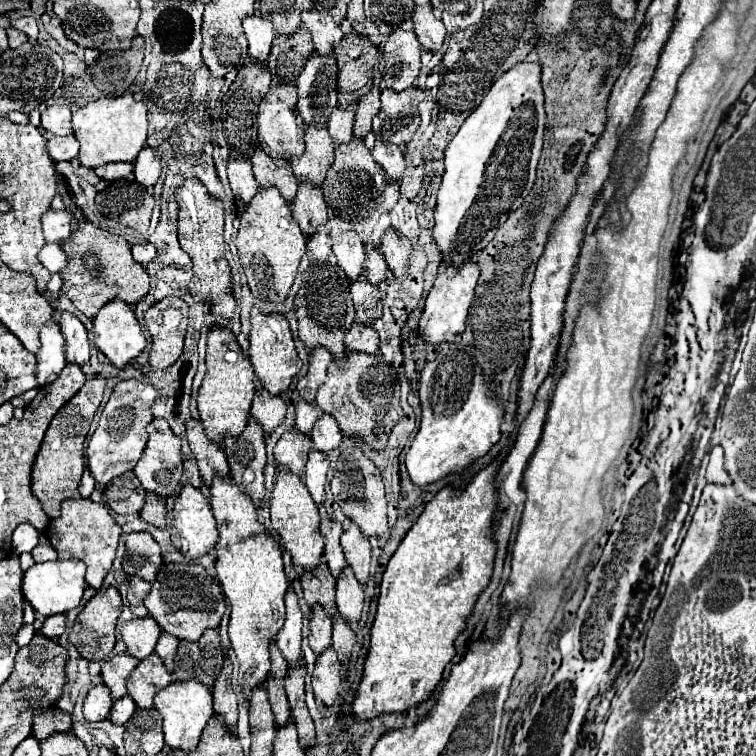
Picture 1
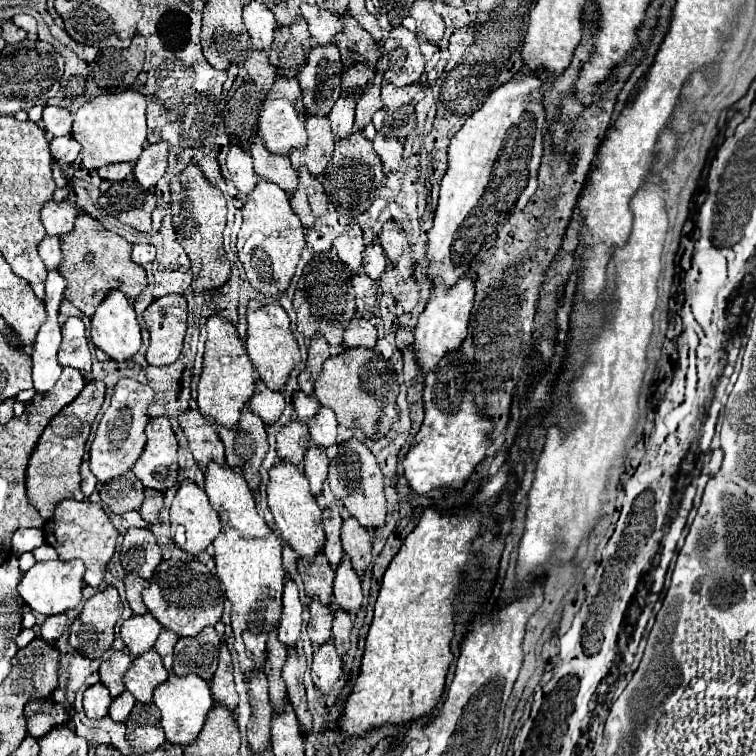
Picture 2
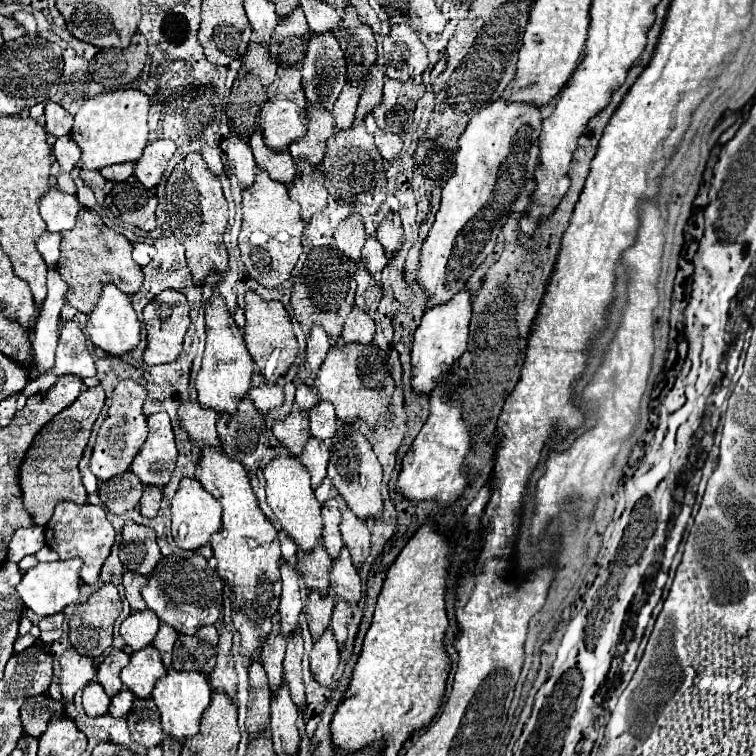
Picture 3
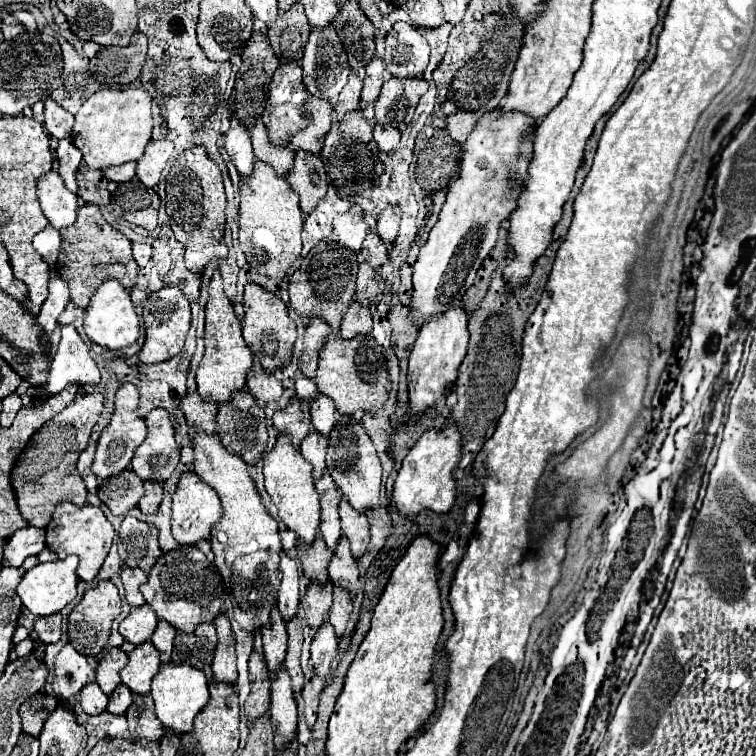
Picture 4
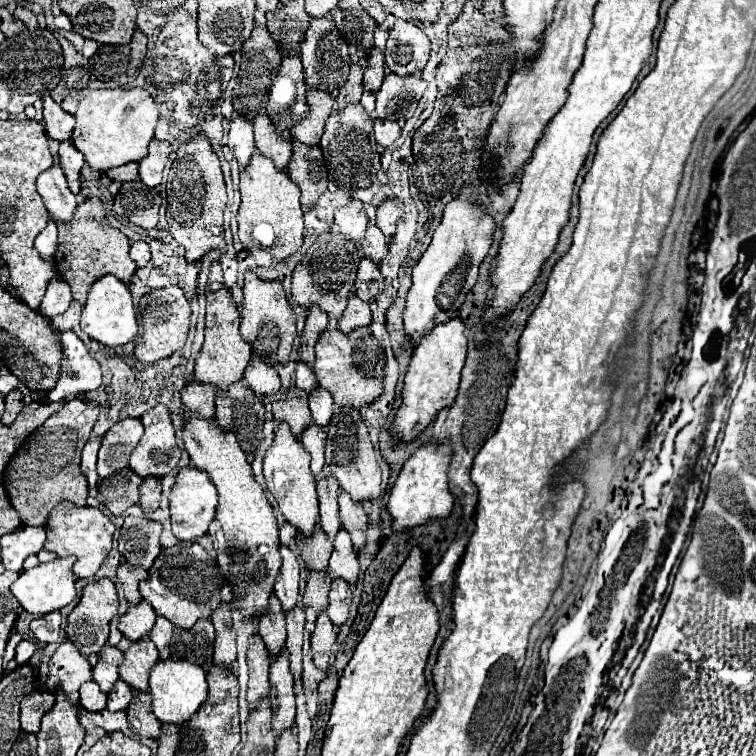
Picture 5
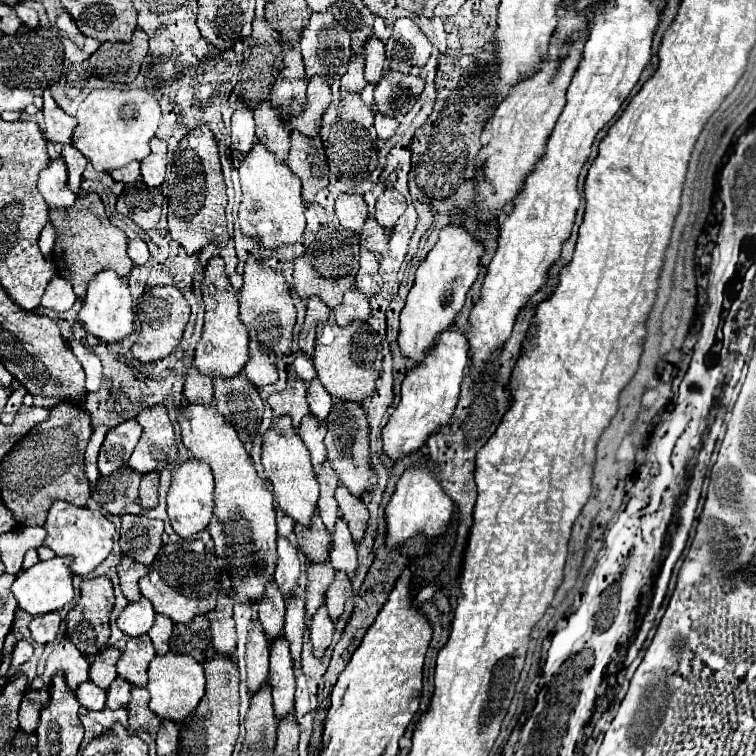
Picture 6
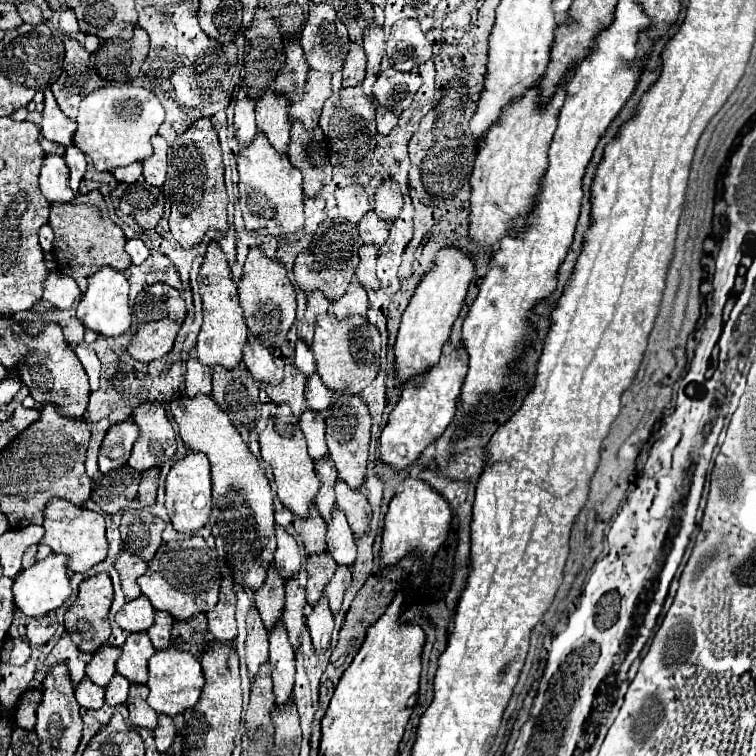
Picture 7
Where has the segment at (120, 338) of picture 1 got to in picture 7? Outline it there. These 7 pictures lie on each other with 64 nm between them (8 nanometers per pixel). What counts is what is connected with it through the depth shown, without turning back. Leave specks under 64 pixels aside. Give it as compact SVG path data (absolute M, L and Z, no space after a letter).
M104 266L88 278L88 290L80 296L80 302L78 302L78 320L86 328L102 336L120 336L130 328L132 314L128 306L128 280L124 272Z

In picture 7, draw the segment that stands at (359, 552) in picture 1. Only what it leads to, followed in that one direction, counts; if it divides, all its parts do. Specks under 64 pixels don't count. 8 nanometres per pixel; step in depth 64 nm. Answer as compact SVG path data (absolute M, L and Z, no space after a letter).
M340 478L336 480L336 504L346 514L348 524L356 538L360 538L372 520L372 508L366 500L366 496L360 490L352 490L348 484L344 484Z

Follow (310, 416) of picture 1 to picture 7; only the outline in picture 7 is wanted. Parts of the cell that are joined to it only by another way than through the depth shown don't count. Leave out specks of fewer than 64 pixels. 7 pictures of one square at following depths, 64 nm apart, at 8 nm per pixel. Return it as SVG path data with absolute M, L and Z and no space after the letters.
M300 338L296 340L296 350L294 350L294 364L296 364L296 368L298 368L302 374L306 374L306 376L310 376L310 374L314 374L314 372L316 372L314 354L312 354L310 346L308 346L306 342L302 342Z

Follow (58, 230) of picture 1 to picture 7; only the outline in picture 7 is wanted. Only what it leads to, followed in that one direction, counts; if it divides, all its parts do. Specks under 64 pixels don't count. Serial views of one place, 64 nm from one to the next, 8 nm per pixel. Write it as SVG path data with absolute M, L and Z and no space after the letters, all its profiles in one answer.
M50 152L44 158L40 190L48 202L70 202L74 198L74 192L68 186L68 166L58 152Z

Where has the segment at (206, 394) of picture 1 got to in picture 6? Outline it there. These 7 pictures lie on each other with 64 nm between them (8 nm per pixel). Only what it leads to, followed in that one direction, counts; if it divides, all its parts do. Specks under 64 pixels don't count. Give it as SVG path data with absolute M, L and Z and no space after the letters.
M212 256L204 268L202 298L204 298L204 306L206 306L204 330L202 330L202 338L196 346L194 366L202 374L234 376L244 368L244 364L248 360L248 332L244 330L244 324L238 318L238 294L232 288L230 280L224 272L222 256Z

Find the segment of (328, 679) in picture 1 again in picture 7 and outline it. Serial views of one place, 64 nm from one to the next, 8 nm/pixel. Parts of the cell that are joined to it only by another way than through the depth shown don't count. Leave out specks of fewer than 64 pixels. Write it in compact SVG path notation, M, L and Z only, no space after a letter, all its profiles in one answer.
M320 598L320 602L316 602L316 606L312 608L312 612L306 618L306 626L310 630L312 642L316 650L328 650L330 648L330 634L334 628L334 616L328 608L328 598Z

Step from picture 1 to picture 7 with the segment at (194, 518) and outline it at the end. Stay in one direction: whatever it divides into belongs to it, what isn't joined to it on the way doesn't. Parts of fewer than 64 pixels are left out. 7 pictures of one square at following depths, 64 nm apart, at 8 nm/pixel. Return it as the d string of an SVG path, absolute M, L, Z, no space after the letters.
M190 452L182 458L178 458L166 478L166 510L172 520L172 526L178 532L192 534L200 530L208 518L210 518L210 494L212 494L212 480L210 480L210 464L206 454L200 452Z

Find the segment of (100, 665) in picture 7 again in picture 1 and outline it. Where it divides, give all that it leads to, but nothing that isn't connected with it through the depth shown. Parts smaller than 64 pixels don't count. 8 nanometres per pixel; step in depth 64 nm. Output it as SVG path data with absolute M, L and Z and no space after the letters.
M118 654L118 656L104 660L102 680L110 688L114 700L118 700L126 694L126 678L136 668L136 664L138 664L138 660L128 654Z

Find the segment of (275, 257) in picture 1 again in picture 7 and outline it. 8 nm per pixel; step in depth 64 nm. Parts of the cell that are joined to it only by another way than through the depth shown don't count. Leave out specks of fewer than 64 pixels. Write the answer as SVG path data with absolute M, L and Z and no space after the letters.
M258 132L256 138L240 150L236 162L240 174L240 208L246 230L268 232L270 236L298 232L304 226L302 174L288 162L288 156L274 150L268 138Z

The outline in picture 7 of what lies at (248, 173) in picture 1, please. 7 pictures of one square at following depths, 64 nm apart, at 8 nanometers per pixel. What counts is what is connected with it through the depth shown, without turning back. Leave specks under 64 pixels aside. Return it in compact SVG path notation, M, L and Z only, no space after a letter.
M242 98L236 102L236 112L234 112L234 128L236 136L242 144L252 142L256 136L256 122L254 122L254 100L252 98Z

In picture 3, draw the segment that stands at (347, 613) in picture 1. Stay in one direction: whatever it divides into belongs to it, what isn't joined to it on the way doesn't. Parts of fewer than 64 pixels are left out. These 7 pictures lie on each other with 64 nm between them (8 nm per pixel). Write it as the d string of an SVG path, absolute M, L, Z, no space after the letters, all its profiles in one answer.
M342 548L340 556L332 562L330 586L336 592L336 596L346 598L350 604L356 604L360 600L360 576L350 560L348 548Z

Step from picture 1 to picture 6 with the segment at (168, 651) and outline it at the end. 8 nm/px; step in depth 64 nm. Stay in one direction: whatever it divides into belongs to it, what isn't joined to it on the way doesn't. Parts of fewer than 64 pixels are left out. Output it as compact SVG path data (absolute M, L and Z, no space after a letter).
M156 614L154 626L150 628L148 636L154 642L154 648L158 654L166 654L170 650L170 636L172 636L172 620L164 614Z

